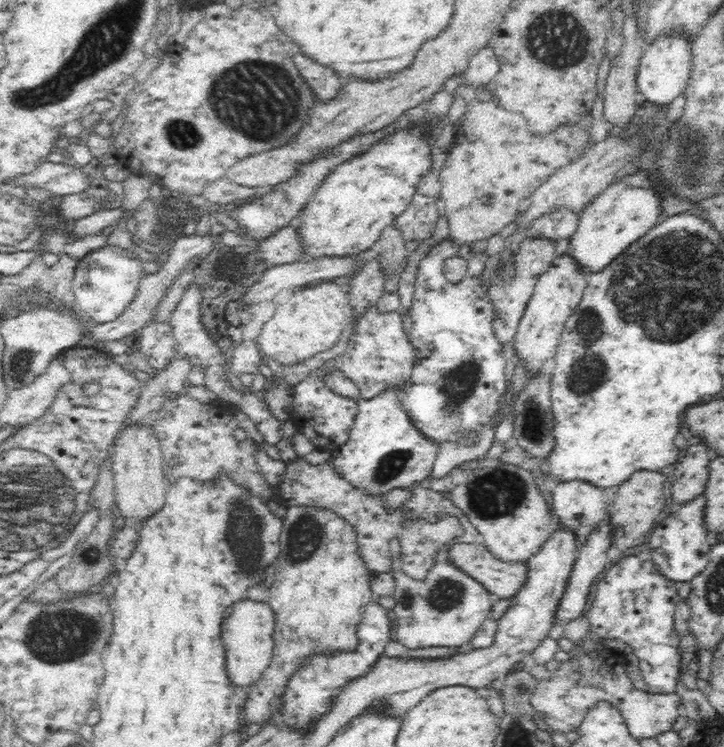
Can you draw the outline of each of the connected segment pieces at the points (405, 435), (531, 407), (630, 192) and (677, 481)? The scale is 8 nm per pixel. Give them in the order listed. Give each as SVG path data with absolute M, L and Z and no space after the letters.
M388 386L370 400L360 398L357 406L357 415L349 425L347 441L329 459L334 470L354 488L372 496L385 496L393 488L421 486L432 472L439 445L428 440L412 425L402 408L398 388Z
M538 372L529 376L529 383L525 385L513 404L514 432L511 442L522 447L528 457L534 456L545 462L548 452L554 448L552 440L552 408L551 406L551 375L542 377Z
M644 172L620 176L602 194L595 197L579 214L577 229L569 238L568 254L584 273L600 272L612 260L620 256L630 244L640 240L648 230L662 222L660 196L656 194L654 180L648 180Z
M704 444L690 446L684 458L674 468L671 498L674 503L684 504L704 492L708 480L708 448Z

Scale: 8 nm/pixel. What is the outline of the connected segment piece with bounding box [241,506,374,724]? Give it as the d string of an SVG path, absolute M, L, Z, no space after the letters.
M290 506L286 508L280 533L280 554L274 567L274 581L268 589L266 602L275 612L274 646L270 664L261 677L246 692L244 720L246 724L266 724L280 708L280 696L290 676L304 664L308 656L330 652L352 652L358 646L357 628L366 605L374 600L370 589L371 573L366 569L357 547L357 534L341 516L317 506Z

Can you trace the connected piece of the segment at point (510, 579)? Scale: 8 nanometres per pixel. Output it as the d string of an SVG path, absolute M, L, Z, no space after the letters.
M453 542L445 549L447 558L454 567L458 567L469 577L477 580L490 594L500 599L513 597L525 583L527 577L528 562L508 563L496 558L487 548L484 542L462 543Z

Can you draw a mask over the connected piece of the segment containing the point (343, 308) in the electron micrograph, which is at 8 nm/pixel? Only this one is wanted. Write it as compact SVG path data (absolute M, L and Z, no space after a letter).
M332 282L312 284L280 304L255 341L266 358L298 365L320 352L330 351L350 323L352 312L345 287Z

